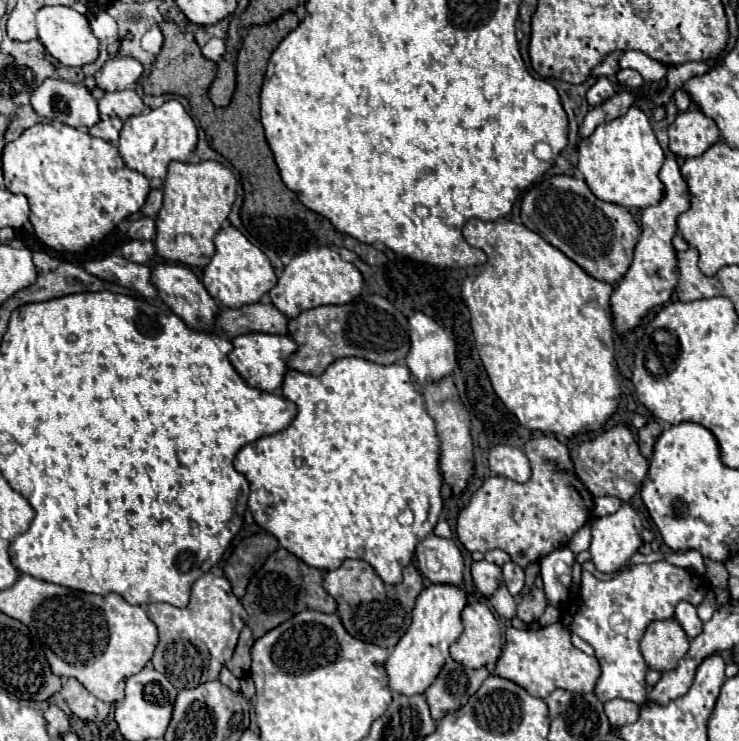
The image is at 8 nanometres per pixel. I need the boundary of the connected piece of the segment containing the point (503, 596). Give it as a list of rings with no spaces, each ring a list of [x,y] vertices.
[[[501,585],[496,593],[490,597],[490,603],[494,605],[494,609],[500,617],[512,619],[516,615],[516,599],[510,595],[505,585]]]

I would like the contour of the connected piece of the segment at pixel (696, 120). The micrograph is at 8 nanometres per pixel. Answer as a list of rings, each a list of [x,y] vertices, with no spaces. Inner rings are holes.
[[[684,111],[668,127],[670,151],[674,155],[702,155],[718,141],[718,127],[702,111]]]

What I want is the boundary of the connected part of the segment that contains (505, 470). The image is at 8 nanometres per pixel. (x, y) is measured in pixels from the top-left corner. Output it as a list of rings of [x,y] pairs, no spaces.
[[[498,445],[490,451],[490,469],[496,475],[508,477],[516,483],[526,483],[532,475],[530,471],[530,461],[528,457],[518,449],[510,445]]]

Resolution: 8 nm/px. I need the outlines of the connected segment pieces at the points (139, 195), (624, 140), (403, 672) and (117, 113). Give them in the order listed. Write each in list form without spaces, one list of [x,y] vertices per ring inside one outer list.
[[[38,123],[26,129],[16,141],[10,141],[4,147],[2,169],[6,189],[10,193],[22,193],[28,199],[35,235],[54,251],[78,253],[98,244],[102,237],[118,227],[120,221],[140,211],[150,193],[150,181],[142,173],[128,169],[112,143],[64,124]]]
[[[630,107],[624,117],[598,125],[596,131],[578,145],[578,171],[590,191],[602,201],[628,209],[646,209],[662,199],[664,185],[658,181],[662,163],[664,151],[656,141],[648,117],[638,107]]]
[[[428,585],[422,589],[420,597],[416,597],[416,607],[412,611],[412,625],[406,629],[398,645],[392,649],[386,661],[386,673],[390,681],[390,689],[402,695],[416,695],[424,693],[428,685],[436,679],[438,671],[442,669],[448,647],[456,641],[464,629],[462,625],[462,611],[466,607],[466,591],[458,585]]]
[[[124,89],[124,91],[106,93],[98,101],[98,109],[100,109],[102,115],[120,117],[122,121],[126,121],[128,117],[140,115],[144,111],[144,103],[142,103],[142,99],[138,97],[138,93],[134,89]]]

